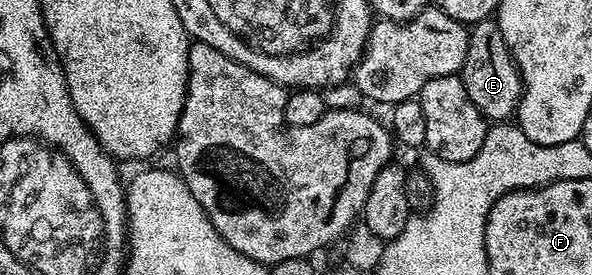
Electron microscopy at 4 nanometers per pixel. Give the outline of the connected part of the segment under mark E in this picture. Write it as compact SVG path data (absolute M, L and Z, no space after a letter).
M495 17L484 18L469 29L466 60L458 76L466 88L466 96L474 100L478 112L482 112L485 119L500 124L515 115L520 107L520 97L524 95L524 81L520 79L520 70Z

